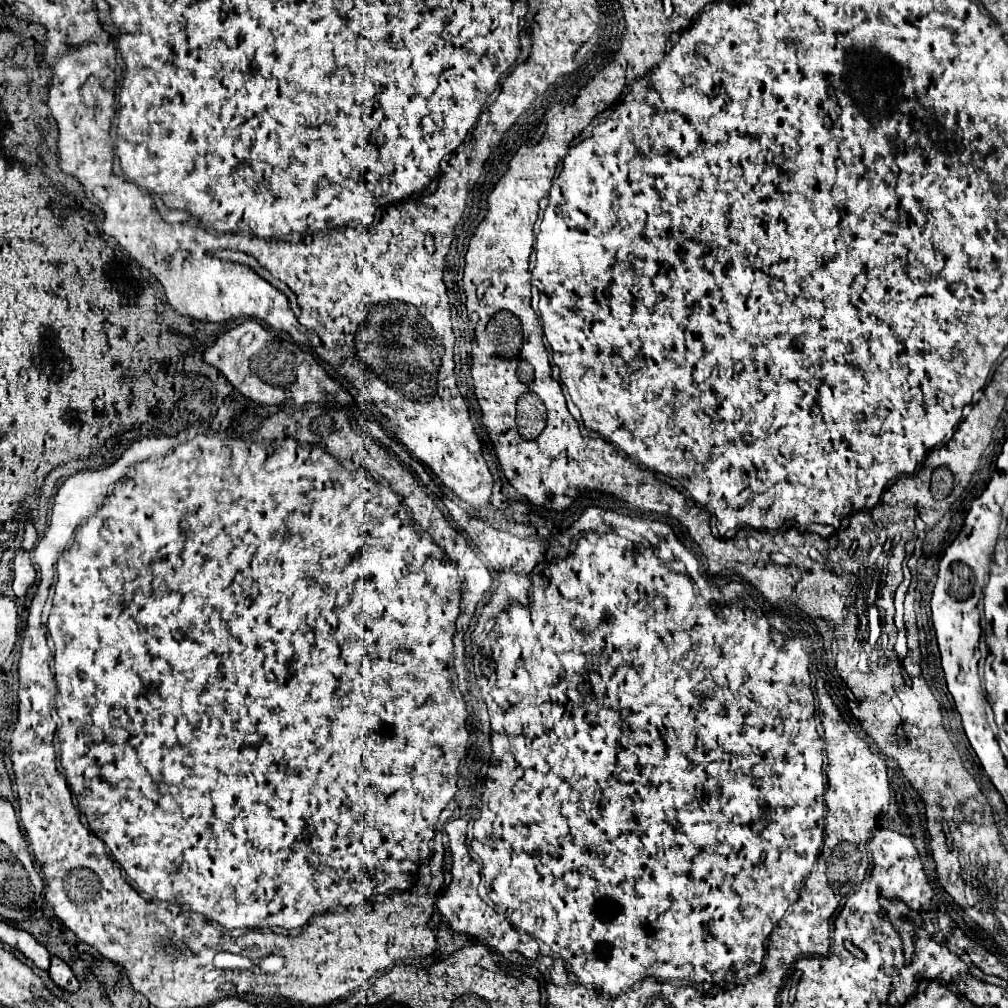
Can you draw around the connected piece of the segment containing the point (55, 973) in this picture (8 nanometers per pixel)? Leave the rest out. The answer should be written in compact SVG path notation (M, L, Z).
M52 956L52 958L50 958L48 974L50 974L50 978L52 978L60 988L64 988L64 990L68 990L68 992L76 992L76 990L78 990L78 980L76 980L72 968L70 968L64 960L60 960L58 956Z

